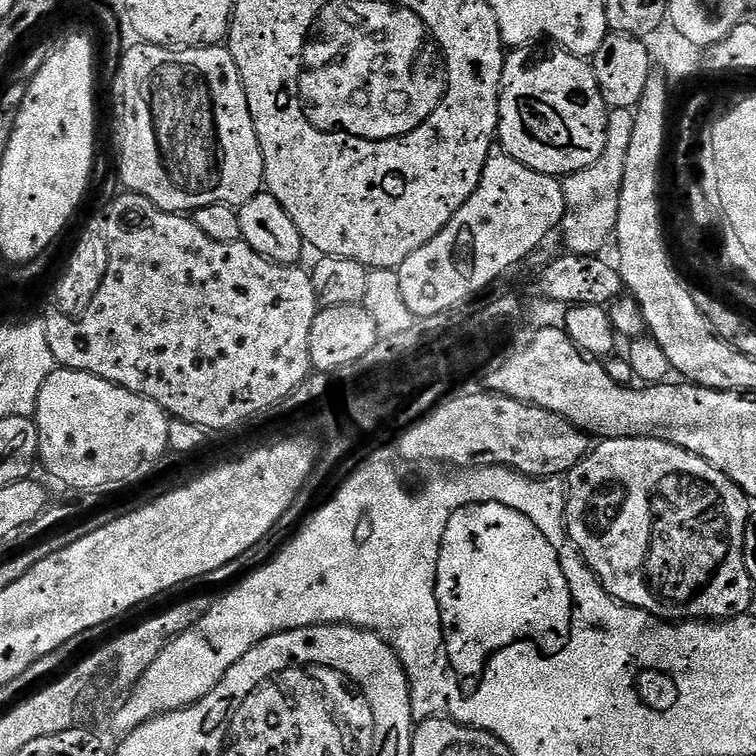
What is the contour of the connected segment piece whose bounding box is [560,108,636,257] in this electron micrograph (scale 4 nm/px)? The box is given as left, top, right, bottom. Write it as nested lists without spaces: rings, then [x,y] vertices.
[[[611,109],[607,122],[606,148],[601,158],[594,166],[563,179],[564,216],[561,220],[560,234],[564,236],[567,246],[565,249],[573,255],[588,257],[599,255],[607,240],[609,243],[615,233],[623,167],[635,121],[635,113],[631,109]]]

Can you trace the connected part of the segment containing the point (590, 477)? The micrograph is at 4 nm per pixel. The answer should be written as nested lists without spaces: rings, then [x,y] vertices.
[[[627,436],[621,440],[609,440],[604,438],[597,444],[600,445],[598,445],[597,448],[595,445],[595,447],[589,451],[588,455],[576,463],[575,466],[572,467],[571,472],[567,473],[564,523],[568,529],[568,539],[571,540],[572,545],[576,547],[576,551],[579,552],[585,564],[591,568],[592,573],[596,576],[597,580],[600,581],[602,587],[607,590],[608,595],[619,600],[621,604],[628,604],[631,608],[641,608],[643,612],[649,612],[649,614],[664,622],[723,622],[726,620],[734,620],[738,616],[745,615],[750,606],[751,596],[754,593],[754,582],[746,570],[746,562],[744,561],[744,531],[746,530],[746,522],[750,515],[750,509],[748,509],[748,504],[750,504],[749,496],[746,495],[729,476],[719,472],[715,466],[710,462],[706,462],[698,454],[688,452],[686,449],[679,448],[673,444],[668,444],[664,440],[653,440],[651,436]]]

